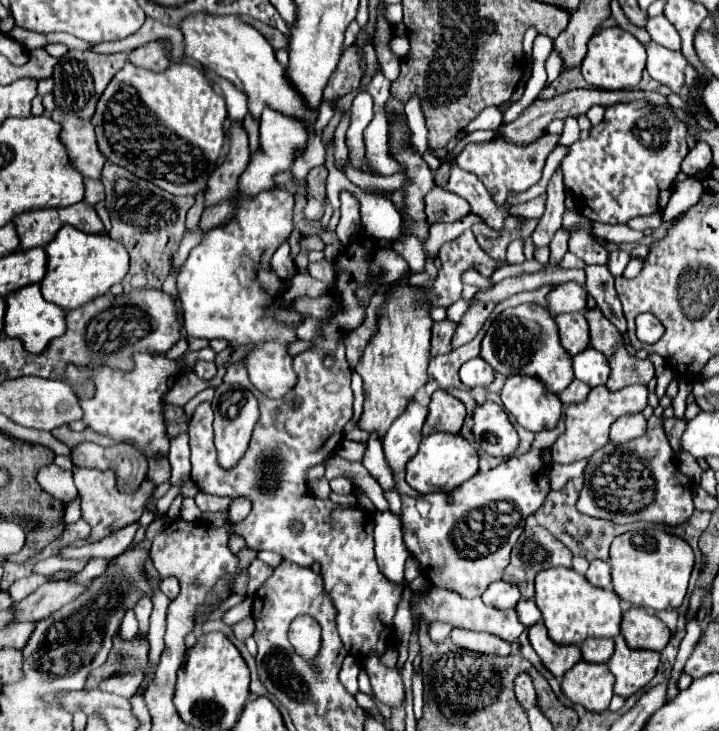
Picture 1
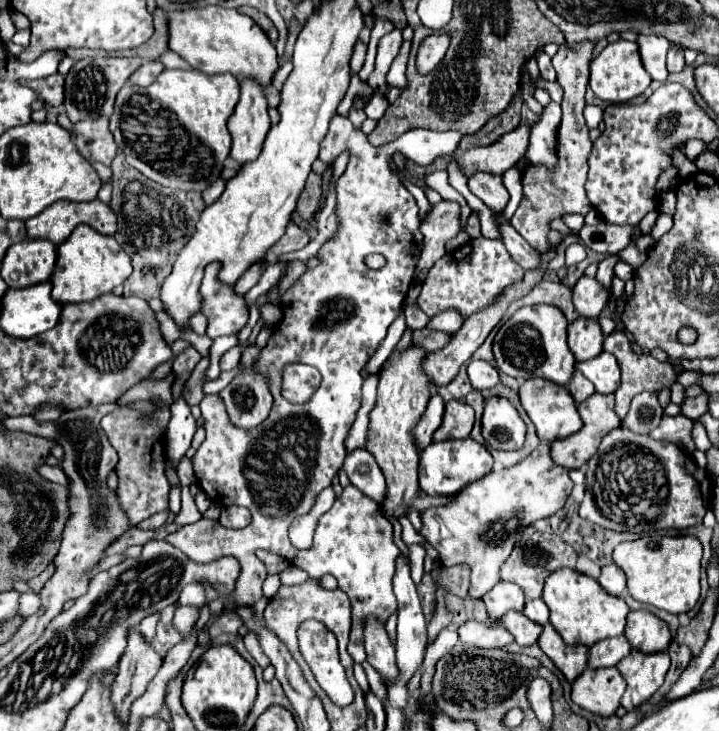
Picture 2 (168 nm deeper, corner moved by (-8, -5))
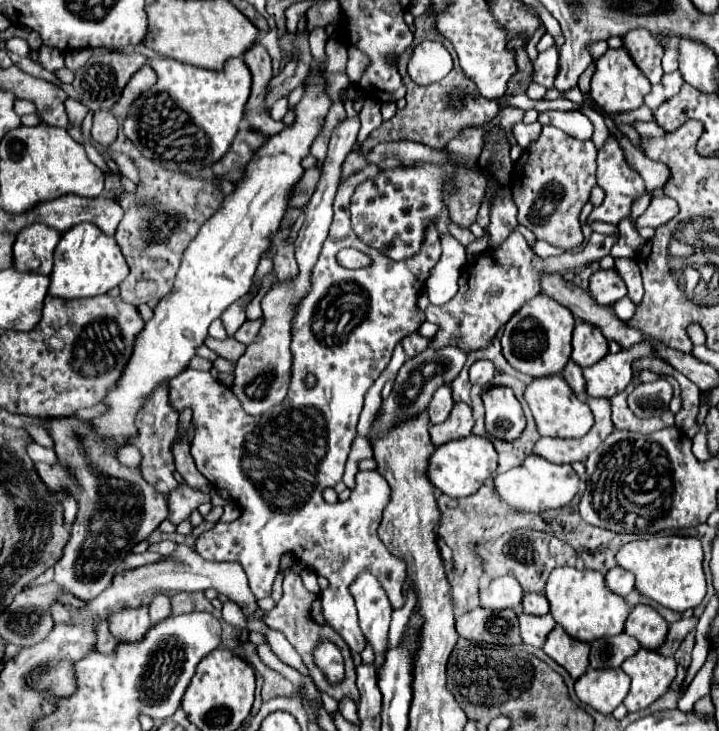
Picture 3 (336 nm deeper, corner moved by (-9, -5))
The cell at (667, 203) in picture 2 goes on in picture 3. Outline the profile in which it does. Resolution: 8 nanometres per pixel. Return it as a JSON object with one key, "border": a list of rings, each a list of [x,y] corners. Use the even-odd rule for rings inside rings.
{"border":[[[668,196],[652,198],[648,210],[636,218],[634,226],[636,228],[644,228],[644,226],[658,228],[658,226],[666,224],[670,218],[674,218],[676,214],[678,214],[678,204],[672,198],[668,198]]]}

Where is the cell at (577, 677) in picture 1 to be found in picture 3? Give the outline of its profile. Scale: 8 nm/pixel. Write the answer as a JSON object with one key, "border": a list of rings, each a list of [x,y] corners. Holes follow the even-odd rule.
{"border":[[[588,670],[574,684],[580,702],[596,708],[600,714],[612,714],[630,690],[630,676],[618,670]]]}

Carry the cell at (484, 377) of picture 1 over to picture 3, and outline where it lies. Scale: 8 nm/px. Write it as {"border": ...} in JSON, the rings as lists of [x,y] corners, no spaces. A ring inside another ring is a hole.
{"border":[[[478,360],[470,366],[470,382],[480,386],[490,386],[492,378],[496,374],[496,368],[490,360]]]}

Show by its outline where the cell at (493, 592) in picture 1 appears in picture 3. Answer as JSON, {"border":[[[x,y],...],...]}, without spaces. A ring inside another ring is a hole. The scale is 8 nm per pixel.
{"border":[[[502,576],[492,580],[486,588],[480,590],[480,606],[488,610],[518,608],[522,602],[522,588],[516,578]]]}

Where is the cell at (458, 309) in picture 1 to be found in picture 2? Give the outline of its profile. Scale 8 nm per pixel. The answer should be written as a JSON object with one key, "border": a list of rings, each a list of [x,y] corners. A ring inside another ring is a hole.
{"border":[[[445,310],[429,322],[429,328],[437,328],[437,330],[445,330],[453,334],[457,328],[463,326],[463,322],[465,320],[461,320],[461,314],[457,314],[457,310]]]}

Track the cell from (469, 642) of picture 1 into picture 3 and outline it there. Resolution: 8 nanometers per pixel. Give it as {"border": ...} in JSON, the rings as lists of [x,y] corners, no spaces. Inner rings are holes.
{"border":[[[474,608],[456,618],[456,630],[466,640],[490,644],[522,644],[518,630],[518,614],[512,608],[506,610]]]}

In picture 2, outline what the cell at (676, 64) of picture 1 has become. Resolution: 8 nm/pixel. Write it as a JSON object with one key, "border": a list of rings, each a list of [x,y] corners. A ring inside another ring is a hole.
{"border":[[[639,36],[637,44],[639,44],[639,54],[641,54],[645,70],[651,74],[653,80],[665,82],[665,76],[667,76],[667,66],[665,66],[667,40],[661,36]]]}

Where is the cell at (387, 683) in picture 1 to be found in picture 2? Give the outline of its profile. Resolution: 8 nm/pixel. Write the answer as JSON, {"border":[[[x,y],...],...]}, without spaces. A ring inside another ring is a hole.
{"border":[[[369,618],[365,626],[365,650],[367,662],[381,674],[383,682],[391,682],[399,676],[399,668],[395,662],[395,646],[387,636],[385,626],[381,626],[375,618]]]}

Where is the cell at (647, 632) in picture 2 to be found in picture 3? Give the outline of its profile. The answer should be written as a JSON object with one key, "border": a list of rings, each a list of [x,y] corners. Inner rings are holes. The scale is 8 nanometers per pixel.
{"border":[[[638,604],[628,616],[624,632],[636,638],[642,648],[656,650],[668,634],[668,624],[652,606]]]}

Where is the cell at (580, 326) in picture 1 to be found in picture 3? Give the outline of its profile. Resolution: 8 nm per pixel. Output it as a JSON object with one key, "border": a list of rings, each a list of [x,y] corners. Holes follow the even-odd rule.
{"border":[[[578,322],[572,336],[572,360],[586,368],[600,362],[608,354],[608,340],[604,334],[590,324]]]}

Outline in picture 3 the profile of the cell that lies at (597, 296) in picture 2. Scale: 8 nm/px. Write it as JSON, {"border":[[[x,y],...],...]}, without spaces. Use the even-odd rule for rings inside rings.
{"border":[[[614,268],[612,270],[598,270],[590,278],[590,294],[602,306],[612,306],[620,298],[624,298],[626,292],[628,292],[626,284]]]}

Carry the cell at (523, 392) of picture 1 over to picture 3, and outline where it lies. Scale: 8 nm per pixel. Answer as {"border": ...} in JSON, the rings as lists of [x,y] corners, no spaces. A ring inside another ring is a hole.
{"border":[[[544,376],[534,380],[524,394],[540,436],[556,436],[556,438],[582,438],[594,424],[592,412],[586,406],[586,402],[582,402],[572,390],[570,386],[566,386],[566,380],[562,376]]]}

